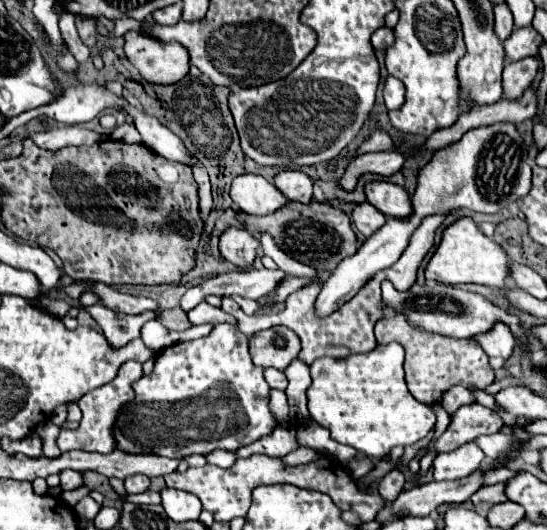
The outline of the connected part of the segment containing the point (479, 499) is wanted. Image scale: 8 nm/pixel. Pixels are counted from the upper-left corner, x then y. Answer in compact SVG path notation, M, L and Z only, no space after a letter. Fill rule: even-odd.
M498 482L498 484L492 484L492 486L484 486L484 488L476 490L476 494L472 494L470 502L474 504L476 510L488 510L488 508L492 508L494 504L506 502L504 488L506 488L504 482Z

